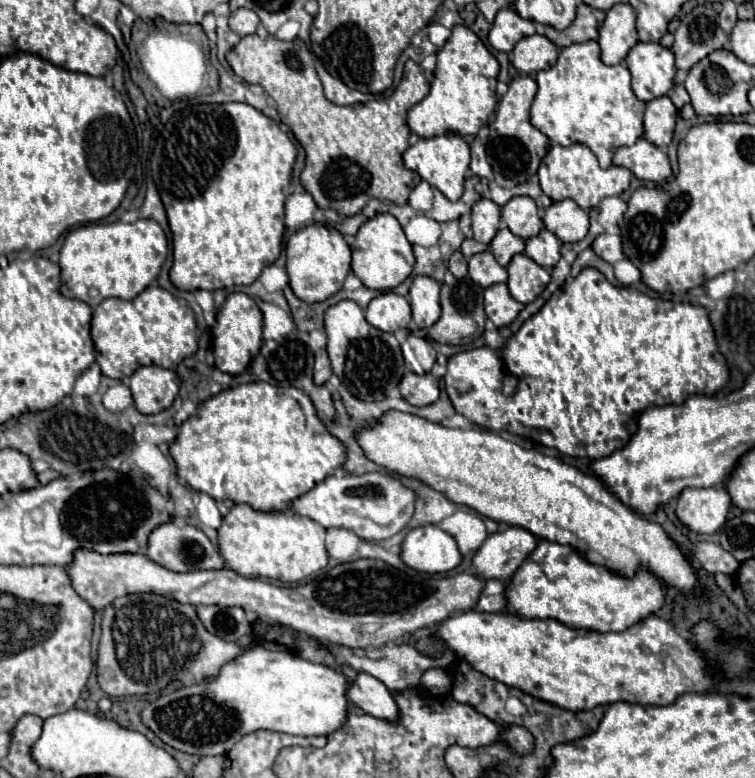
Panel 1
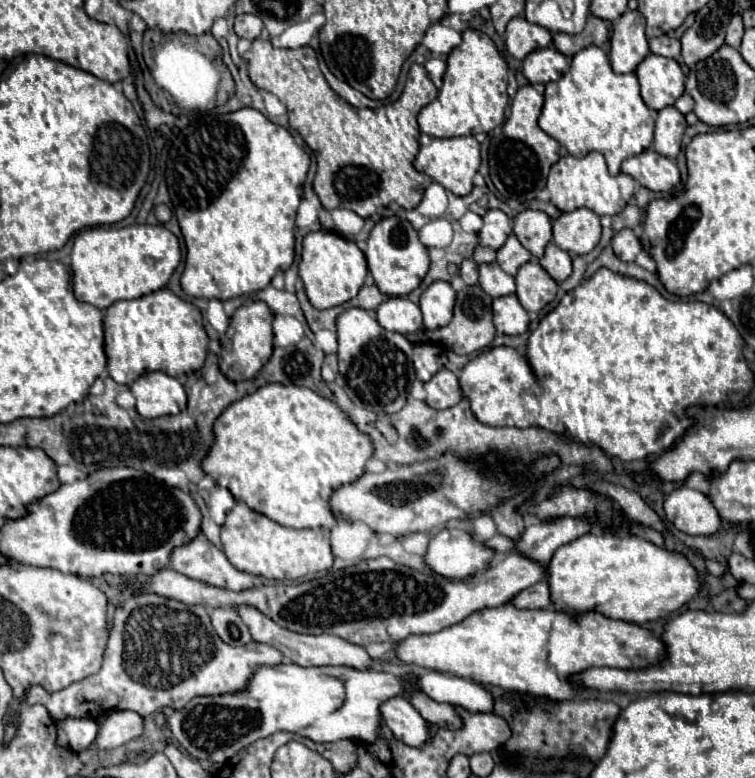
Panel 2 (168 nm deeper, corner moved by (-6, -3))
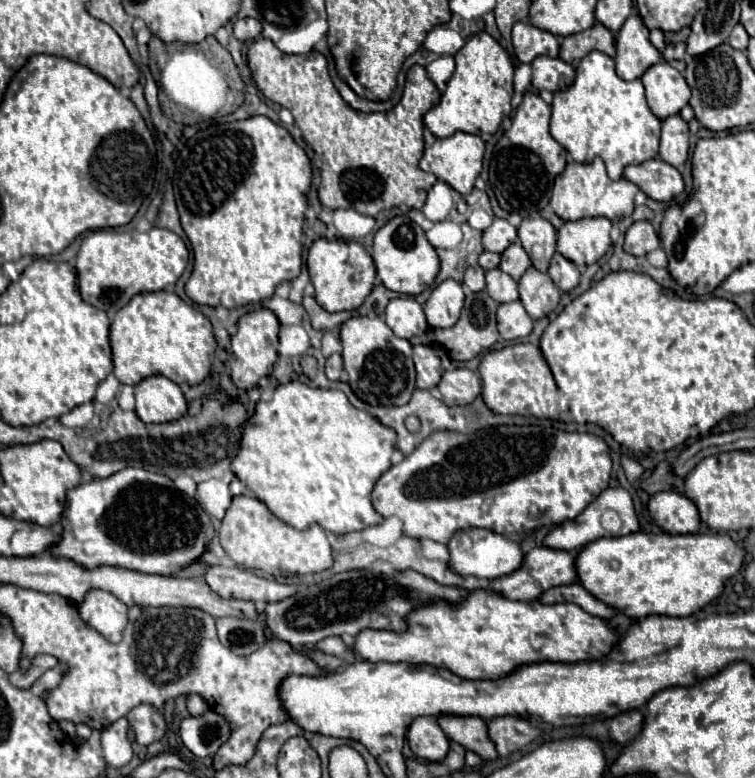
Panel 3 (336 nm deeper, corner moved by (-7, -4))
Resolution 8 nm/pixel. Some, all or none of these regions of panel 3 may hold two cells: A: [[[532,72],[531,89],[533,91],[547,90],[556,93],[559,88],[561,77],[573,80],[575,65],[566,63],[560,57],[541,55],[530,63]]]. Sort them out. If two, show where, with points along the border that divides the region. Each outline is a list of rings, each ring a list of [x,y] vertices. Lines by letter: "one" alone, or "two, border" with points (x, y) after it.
A: one

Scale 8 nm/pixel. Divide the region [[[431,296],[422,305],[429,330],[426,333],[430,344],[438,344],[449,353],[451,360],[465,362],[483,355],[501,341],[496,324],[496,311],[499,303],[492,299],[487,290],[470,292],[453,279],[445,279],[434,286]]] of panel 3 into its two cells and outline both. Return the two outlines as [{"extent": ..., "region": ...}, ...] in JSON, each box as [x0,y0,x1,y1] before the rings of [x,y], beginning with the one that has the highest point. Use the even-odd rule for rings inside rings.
[{"extent":[422,279,465,328],"region":[[[445,279],[432,290],[429,299],[422,305],[429,328],[453,327],[464,305],[465,287],[453,279]]]},{"extent":[426,289,501,362],"region":[[[485,289],[479,292],[467,291],[457,323],[454,323],[453,327],[449,328],[429,328],[426,333],[428,342],[444,347],[451,360],[455,362],[465,362],[476,356],[483,355],[483,353],[493,349],[498,341],[501,341],[496,324],[496,311],[499,305]]]}]

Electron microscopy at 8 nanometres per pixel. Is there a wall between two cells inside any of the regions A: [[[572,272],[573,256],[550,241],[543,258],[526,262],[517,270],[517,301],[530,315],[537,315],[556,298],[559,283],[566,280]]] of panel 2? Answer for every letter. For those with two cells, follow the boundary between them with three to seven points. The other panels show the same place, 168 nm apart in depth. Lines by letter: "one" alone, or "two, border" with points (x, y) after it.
A: two, border (538, 260), (538, 263), (558, 283)

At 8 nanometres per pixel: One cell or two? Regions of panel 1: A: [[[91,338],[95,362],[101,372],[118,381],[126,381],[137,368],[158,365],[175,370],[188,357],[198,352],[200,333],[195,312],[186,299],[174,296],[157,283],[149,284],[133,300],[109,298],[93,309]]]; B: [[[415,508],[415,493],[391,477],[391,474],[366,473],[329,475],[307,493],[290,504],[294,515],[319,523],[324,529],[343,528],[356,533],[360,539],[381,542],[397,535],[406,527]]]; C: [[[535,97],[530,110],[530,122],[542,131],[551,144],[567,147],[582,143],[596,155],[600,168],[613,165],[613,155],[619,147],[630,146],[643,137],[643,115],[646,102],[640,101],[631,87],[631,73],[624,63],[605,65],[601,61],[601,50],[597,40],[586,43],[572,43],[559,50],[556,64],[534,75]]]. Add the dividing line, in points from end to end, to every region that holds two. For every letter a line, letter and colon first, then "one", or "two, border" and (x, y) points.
A: one
B: one
C: one

